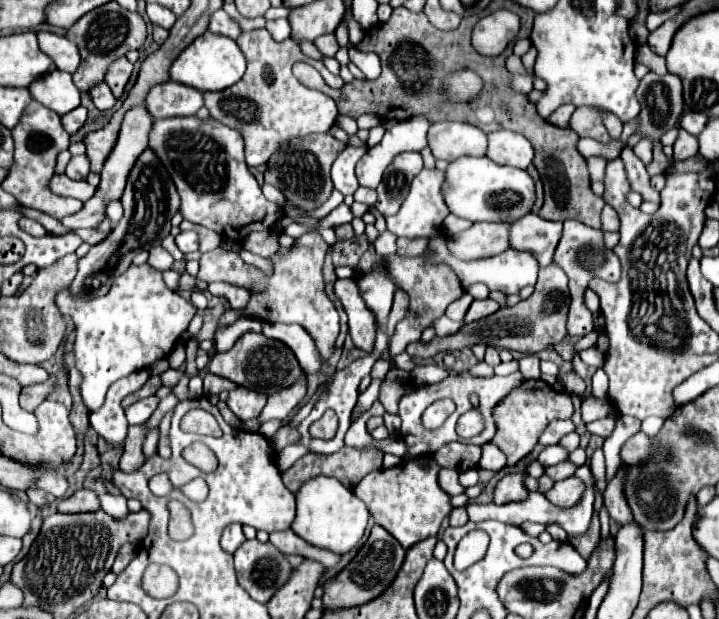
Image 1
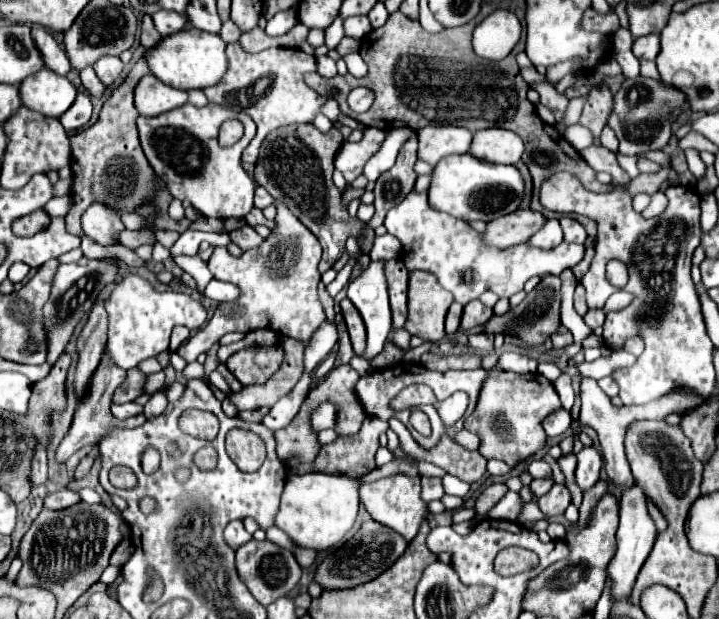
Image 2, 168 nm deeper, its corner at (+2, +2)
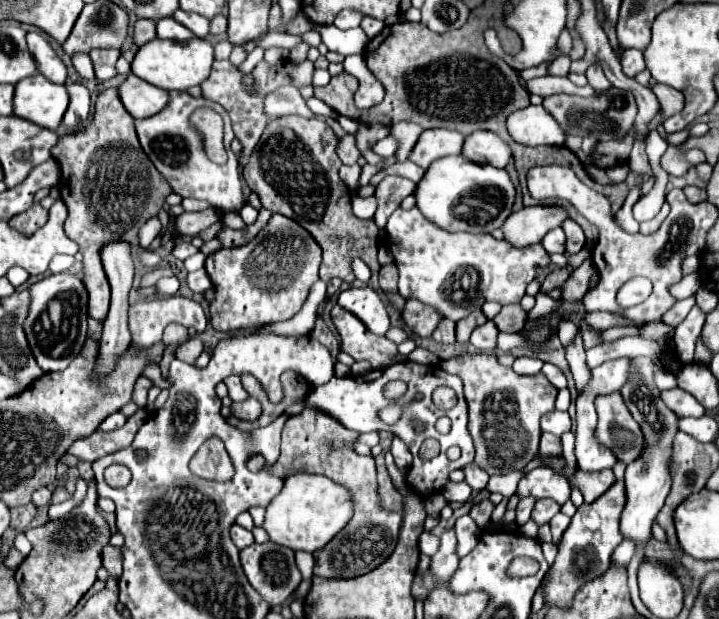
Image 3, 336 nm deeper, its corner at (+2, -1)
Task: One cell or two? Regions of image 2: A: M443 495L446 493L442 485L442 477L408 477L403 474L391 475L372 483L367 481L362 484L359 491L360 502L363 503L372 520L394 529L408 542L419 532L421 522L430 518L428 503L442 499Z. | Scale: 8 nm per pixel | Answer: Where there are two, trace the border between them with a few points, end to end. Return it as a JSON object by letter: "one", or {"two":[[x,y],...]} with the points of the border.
{"A":{"two":[[420,476],[420,497],[427,503]]}}

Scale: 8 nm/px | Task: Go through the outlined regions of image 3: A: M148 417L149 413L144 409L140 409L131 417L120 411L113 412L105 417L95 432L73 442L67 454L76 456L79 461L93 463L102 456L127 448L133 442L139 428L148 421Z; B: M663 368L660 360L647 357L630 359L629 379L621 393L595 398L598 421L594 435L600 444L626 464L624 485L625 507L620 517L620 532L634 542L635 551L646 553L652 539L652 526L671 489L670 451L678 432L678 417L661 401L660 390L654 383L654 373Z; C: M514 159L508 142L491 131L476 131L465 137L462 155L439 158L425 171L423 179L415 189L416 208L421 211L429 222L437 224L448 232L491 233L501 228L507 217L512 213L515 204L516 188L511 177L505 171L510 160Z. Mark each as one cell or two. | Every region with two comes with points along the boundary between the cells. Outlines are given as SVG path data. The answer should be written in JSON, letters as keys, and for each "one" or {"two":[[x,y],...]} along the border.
{"A":{"two":[[128,417],[120,427],[115,429],[106,431],[97,429]]},"B":{"two":[[621,393],[623,403],[640,425],[646,443],[640,455],[627,465]]},"C":{"two":[[462,156],[478,164],[490,164],[504,169]]}}

